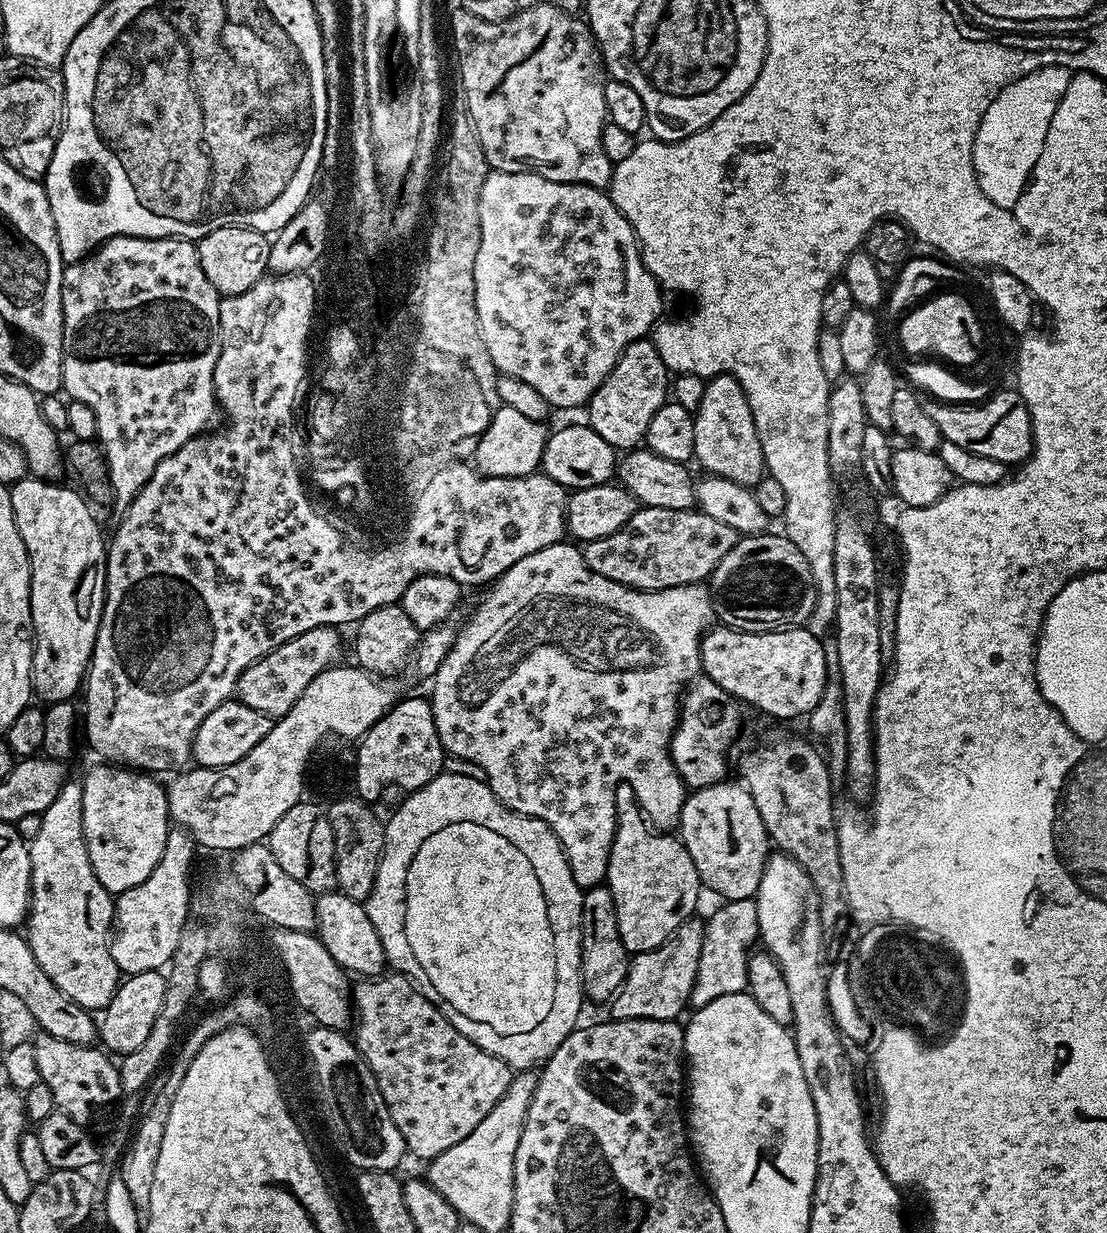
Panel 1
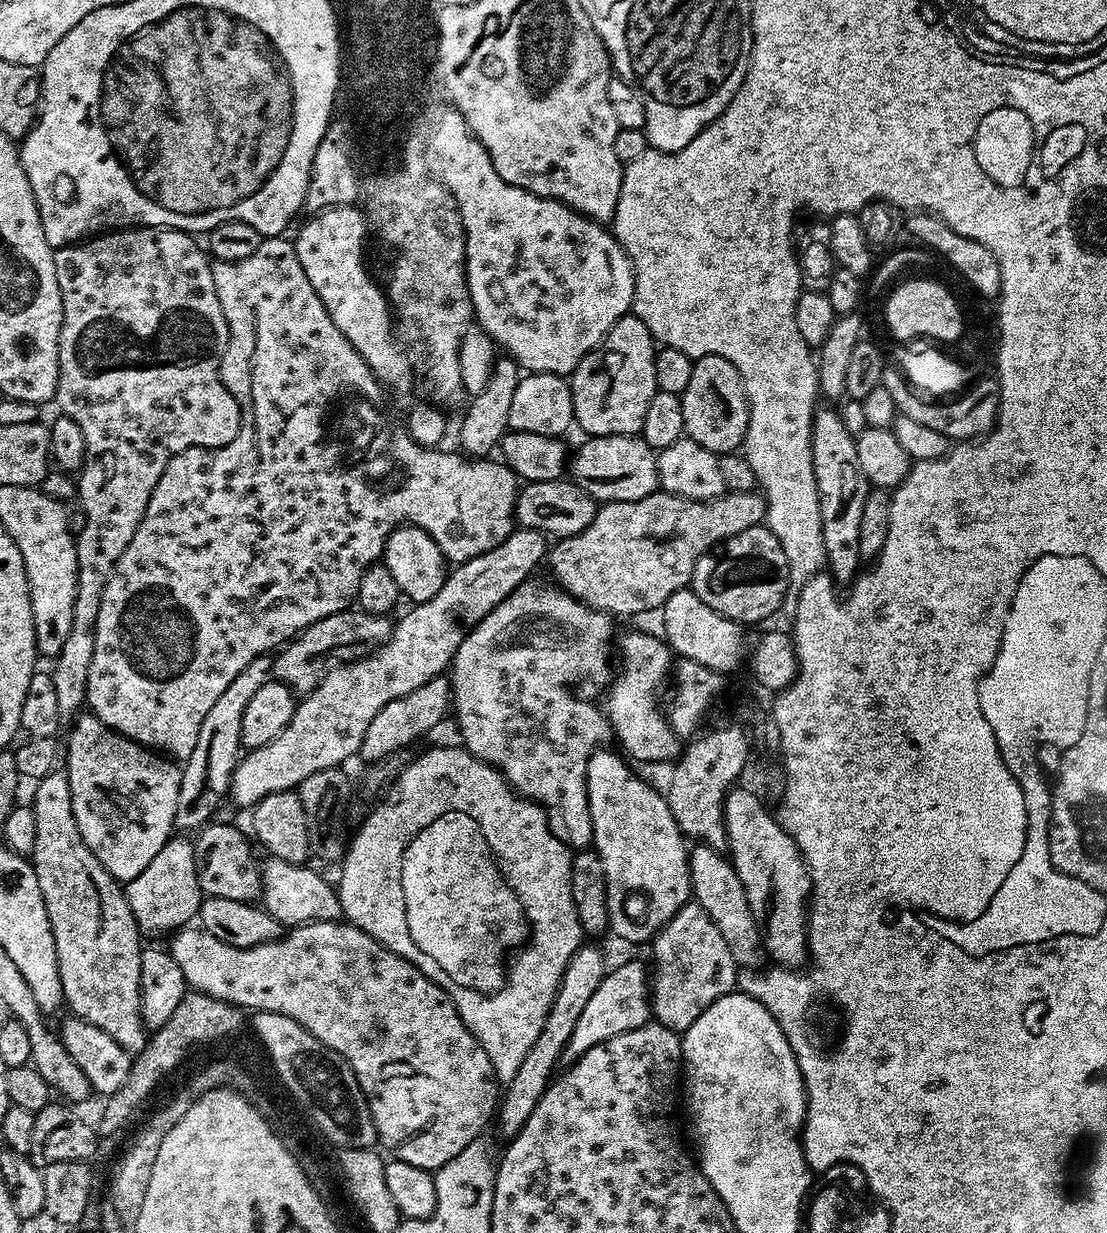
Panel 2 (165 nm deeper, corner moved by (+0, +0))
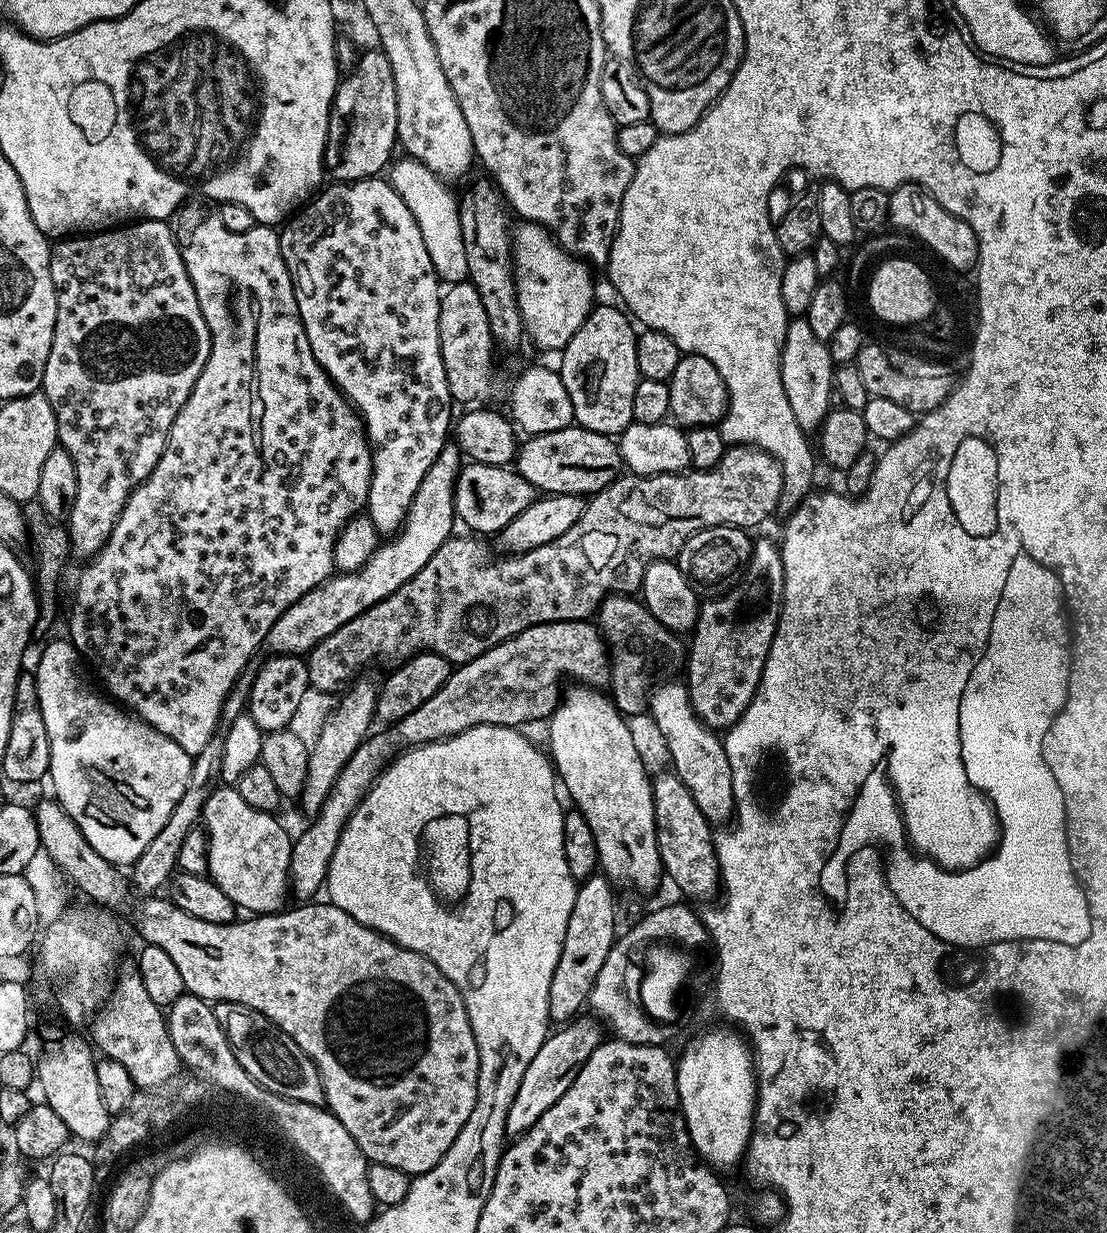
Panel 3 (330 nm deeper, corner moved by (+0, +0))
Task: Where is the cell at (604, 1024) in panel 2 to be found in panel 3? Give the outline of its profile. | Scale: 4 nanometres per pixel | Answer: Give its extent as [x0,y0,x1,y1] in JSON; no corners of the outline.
[506,1014,606,1138]

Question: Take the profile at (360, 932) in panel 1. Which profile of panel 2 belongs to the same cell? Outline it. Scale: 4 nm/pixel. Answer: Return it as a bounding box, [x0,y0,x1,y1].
[260,858,340,926]

